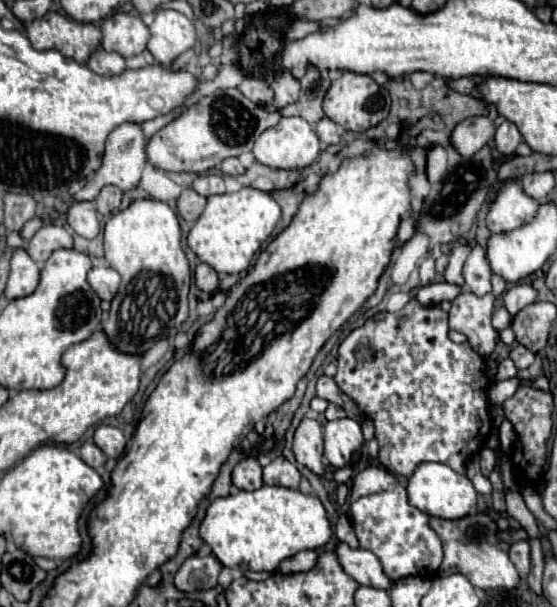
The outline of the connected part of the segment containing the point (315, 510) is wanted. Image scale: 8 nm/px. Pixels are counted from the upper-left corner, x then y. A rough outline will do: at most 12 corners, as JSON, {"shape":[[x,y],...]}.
{"shape":[[315,495],[215,499],[199,535],[223,567],[273,571],[331,537]]}

